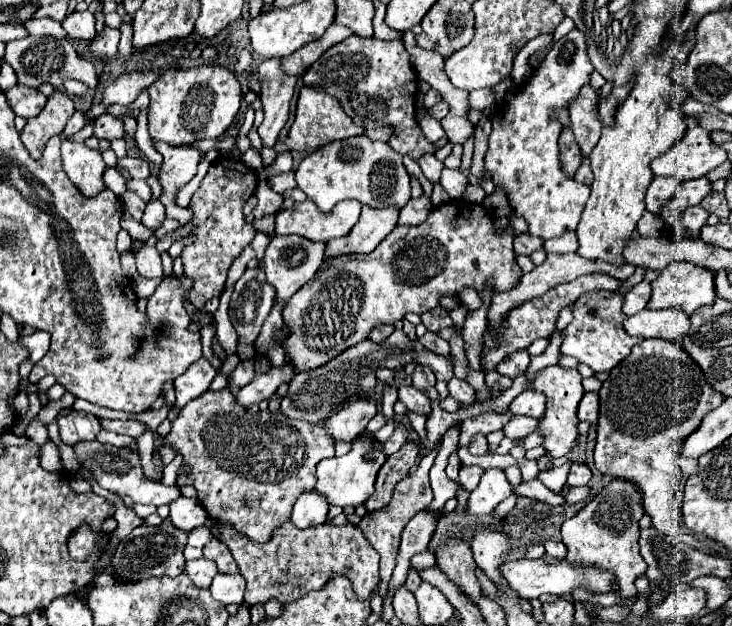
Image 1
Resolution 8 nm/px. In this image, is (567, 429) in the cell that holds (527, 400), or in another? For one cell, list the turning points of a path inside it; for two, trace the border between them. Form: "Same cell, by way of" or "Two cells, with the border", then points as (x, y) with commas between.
Two cells, with the border (532, 389), (542, 392), (546, 396), (545, 413), (543, 414), (542, 418), (538, 419)

